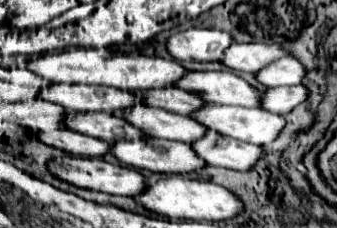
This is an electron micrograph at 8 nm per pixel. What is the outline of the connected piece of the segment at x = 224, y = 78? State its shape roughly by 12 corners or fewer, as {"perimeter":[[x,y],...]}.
{"perimeter":[[186,71],[174,87],[206,103],[258,107],[230,71]]}

